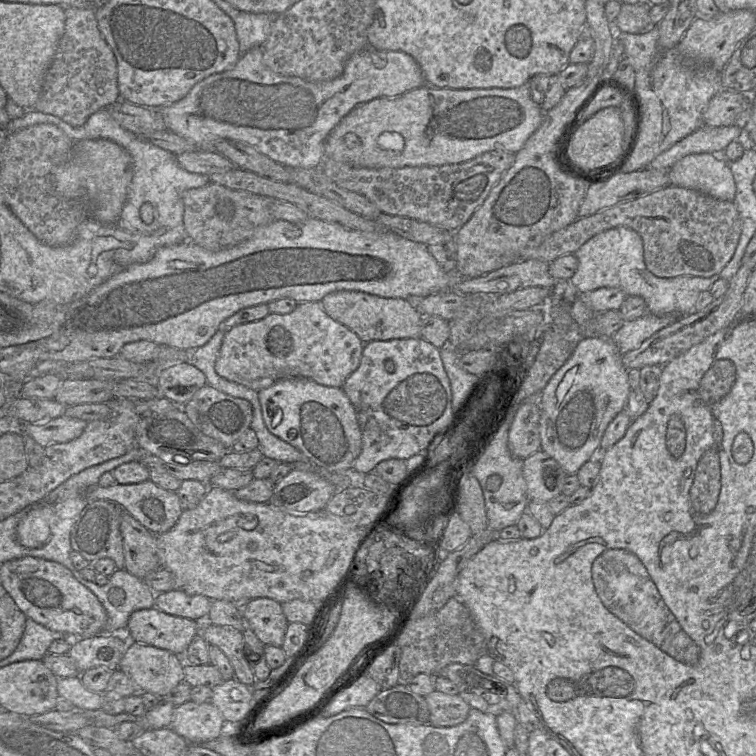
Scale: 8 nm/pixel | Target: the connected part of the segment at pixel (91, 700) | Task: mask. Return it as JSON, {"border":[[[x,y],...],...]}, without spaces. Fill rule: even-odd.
{"border":[[[79,676],[58,678],[58,694],[70,701],[76,711],[100,710],[102,706],[102,694],[86,689]]]}

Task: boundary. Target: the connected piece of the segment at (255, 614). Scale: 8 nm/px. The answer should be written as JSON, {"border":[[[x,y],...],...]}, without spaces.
{"border":[[[255,598],[245,605],[244,619],[264,645],[281,647],[288,621],[282,605],[270,598]]]}

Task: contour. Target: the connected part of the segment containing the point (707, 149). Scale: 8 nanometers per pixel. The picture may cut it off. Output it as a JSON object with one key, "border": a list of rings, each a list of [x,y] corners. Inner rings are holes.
{"border":[[[703,125],[659,154],[648,167],[670,169],[674,163],[689,154],[713,153],[719,155],[732,141],[743,139],[744,130],[738,125],[724,127]]]}

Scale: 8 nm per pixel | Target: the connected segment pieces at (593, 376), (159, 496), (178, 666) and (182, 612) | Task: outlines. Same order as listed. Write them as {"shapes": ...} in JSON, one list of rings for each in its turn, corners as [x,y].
{"shapes":[[[[585,337],[540,392],[541,450],[555,459],[567,475],[577,471],[600,448],[609,423],[621,412],[631,387],[622,354],[610,338]]],[[[151,479],[138,484],[116,483],[109,487],[102,487],[97,484],[88,489],[88,503],[103,499],[118,503],[155,535],[169,531],[177,523],[183,511],[177,492],[165,490],[156,485]]],[[[129,641],[119,669],[136,683],[139,692],[164,697],[184,681],[184,664],[181,656],[170,651]]],[[[181,590],[157,593],[155,596],[155,607],[159,610],[194,621],[208,616],[211,602],[206,596],[189,595]]]]}

